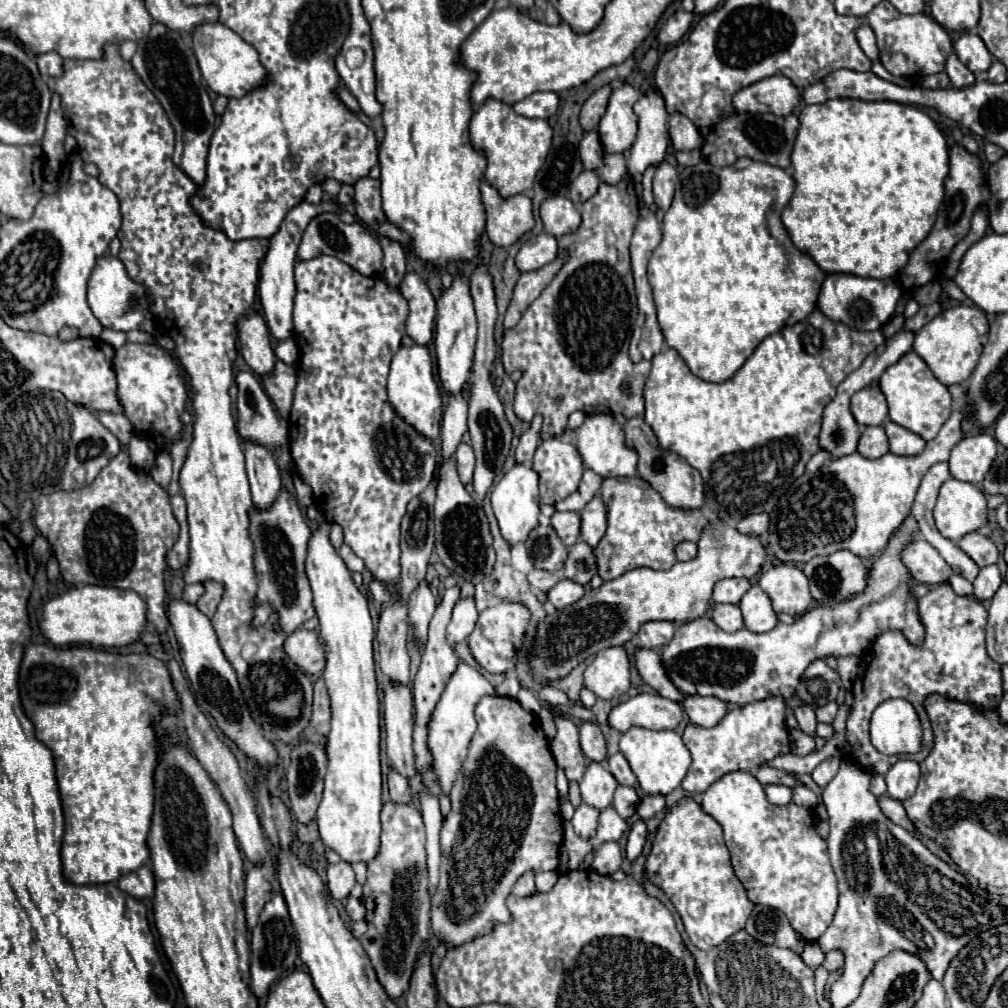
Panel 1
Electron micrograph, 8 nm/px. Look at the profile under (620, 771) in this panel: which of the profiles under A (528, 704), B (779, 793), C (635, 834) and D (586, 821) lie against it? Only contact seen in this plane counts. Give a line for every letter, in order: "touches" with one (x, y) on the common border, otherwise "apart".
A: apart
B: apart
C: apart
D: apart

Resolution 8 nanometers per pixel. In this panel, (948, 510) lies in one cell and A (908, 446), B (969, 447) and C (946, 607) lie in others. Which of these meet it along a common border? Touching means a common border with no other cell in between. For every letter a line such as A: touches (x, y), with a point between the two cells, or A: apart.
A: apart
B: touches (964, 480)
C: apart

